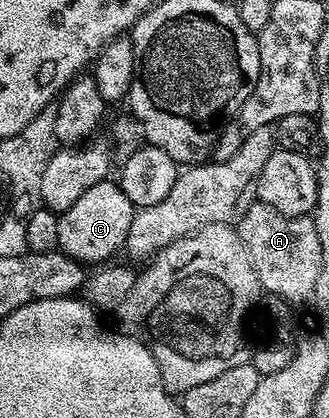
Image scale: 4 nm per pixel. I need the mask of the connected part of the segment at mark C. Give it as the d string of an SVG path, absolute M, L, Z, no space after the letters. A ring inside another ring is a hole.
M109 179L94 183L86 195L78 198L78 203L66 212L59 214L58 249L66 256L83 263L88 267L96 267L108 263L117 252L123 250L126 235L130 235L130 223L134 207L130 199L120 190L115 180ZM100 261L100 262L99 262ZM92 265L92 266L91 266Z

